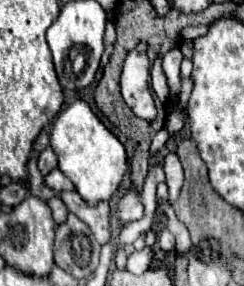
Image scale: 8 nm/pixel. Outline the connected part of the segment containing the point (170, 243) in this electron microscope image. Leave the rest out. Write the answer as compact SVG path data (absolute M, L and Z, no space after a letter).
M162 228L160 230L160 236L158 236L158 246L166 252L172 252L174 250L174 236L170 234L168 228Z

